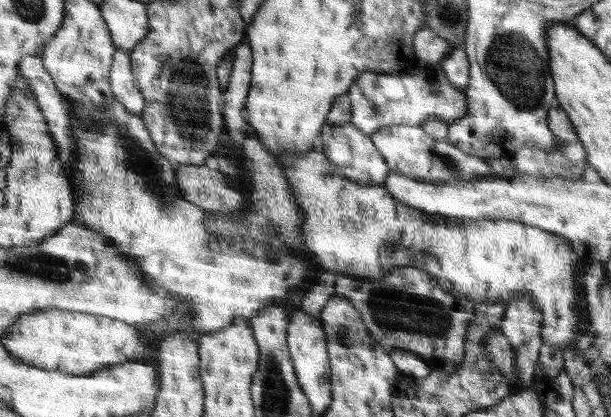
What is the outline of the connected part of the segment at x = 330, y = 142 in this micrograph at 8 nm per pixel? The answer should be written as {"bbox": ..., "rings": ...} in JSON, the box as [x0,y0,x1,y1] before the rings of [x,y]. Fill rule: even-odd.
{"bbox":[321,122,391,185],"rings":[[[350,122],[344,125],[324,126],[323,132],[324,134],[321,134],[324,140],[322,144],[324,144],[324,150],[328,150],[328,158],[332,156],[330,162],[336,173],[360,185],[382,185],[390,176],[391,168],[380,155],[371,135],[364,134],[359,127]]]}

